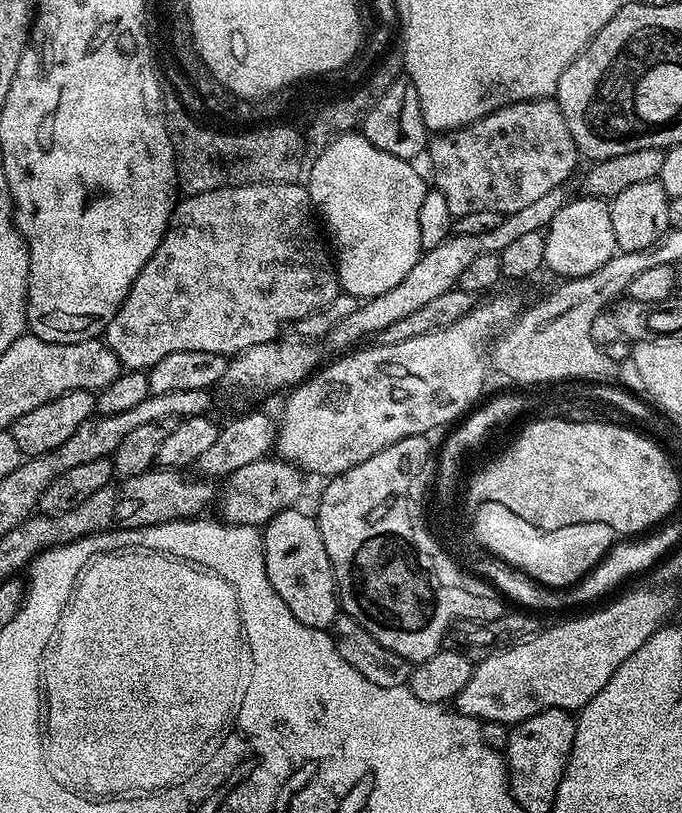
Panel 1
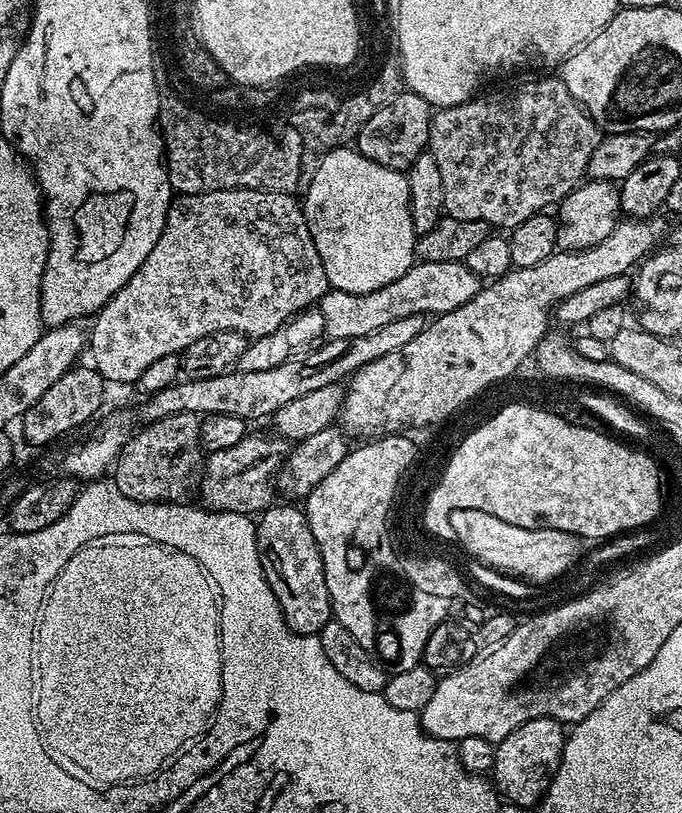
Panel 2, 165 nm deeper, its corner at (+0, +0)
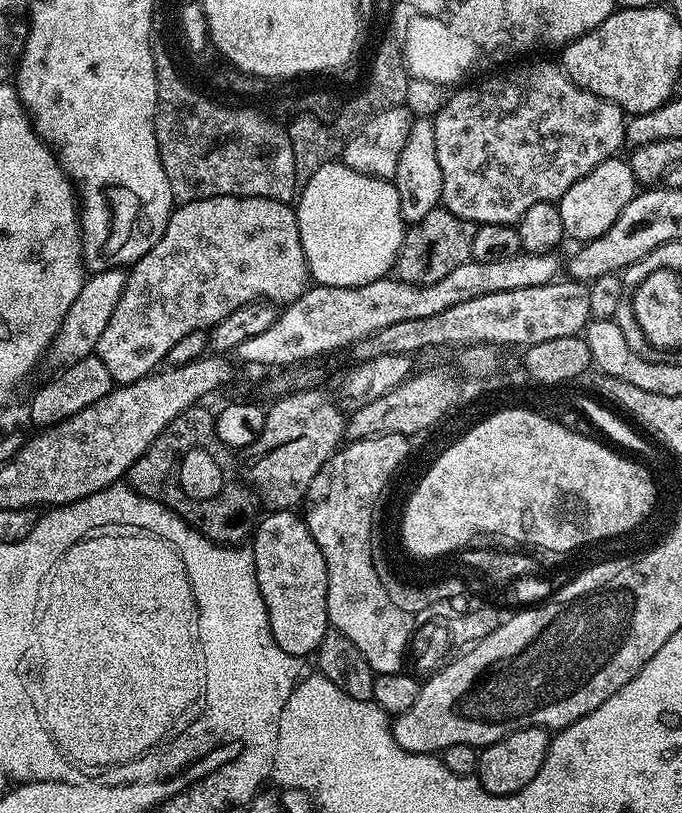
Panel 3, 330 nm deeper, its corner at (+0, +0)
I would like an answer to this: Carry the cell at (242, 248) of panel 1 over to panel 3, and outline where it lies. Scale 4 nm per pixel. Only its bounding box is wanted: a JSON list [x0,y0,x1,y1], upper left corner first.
[94,196,309,385]

